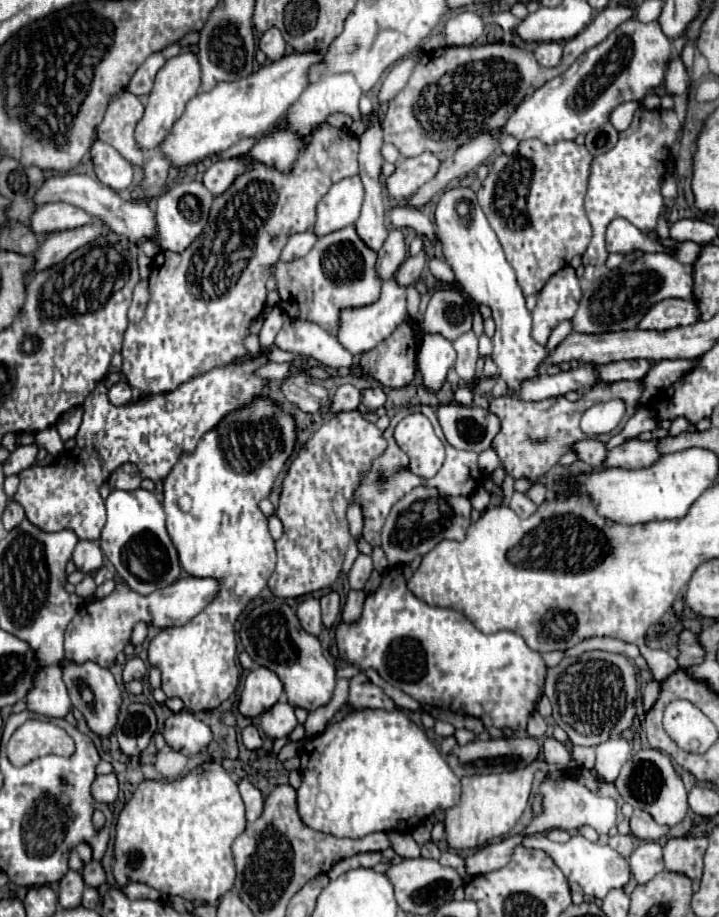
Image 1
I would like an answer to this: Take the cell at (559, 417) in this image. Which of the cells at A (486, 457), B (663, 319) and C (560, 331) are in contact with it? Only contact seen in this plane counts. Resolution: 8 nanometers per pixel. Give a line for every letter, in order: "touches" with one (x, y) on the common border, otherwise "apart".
A: touches (496, 454)
B: apart
C: apart

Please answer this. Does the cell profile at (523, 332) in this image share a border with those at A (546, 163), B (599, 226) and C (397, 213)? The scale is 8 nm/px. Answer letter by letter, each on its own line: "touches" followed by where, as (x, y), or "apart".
A: touches (500, 243)
B: apart
C: touches (435, 230)

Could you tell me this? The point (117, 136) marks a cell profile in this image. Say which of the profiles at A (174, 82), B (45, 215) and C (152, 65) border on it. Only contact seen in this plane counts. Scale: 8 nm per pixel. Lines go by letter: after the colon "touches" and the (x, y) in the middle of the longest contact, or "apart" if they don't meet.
A: touches (134, 130)
B: apart
C: touches (134, 93)

